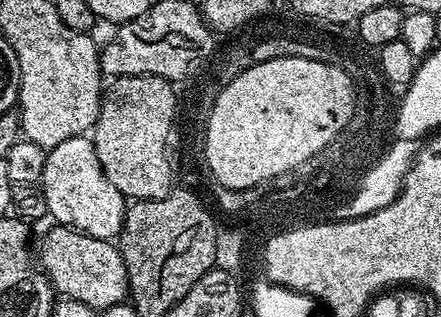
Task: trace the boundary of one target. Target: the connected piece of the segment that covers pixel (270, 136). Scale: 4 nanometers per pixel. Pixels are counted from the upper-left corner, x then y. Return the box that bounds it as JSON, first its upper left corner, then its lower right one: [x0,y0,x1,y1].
[205,58,354,188]

